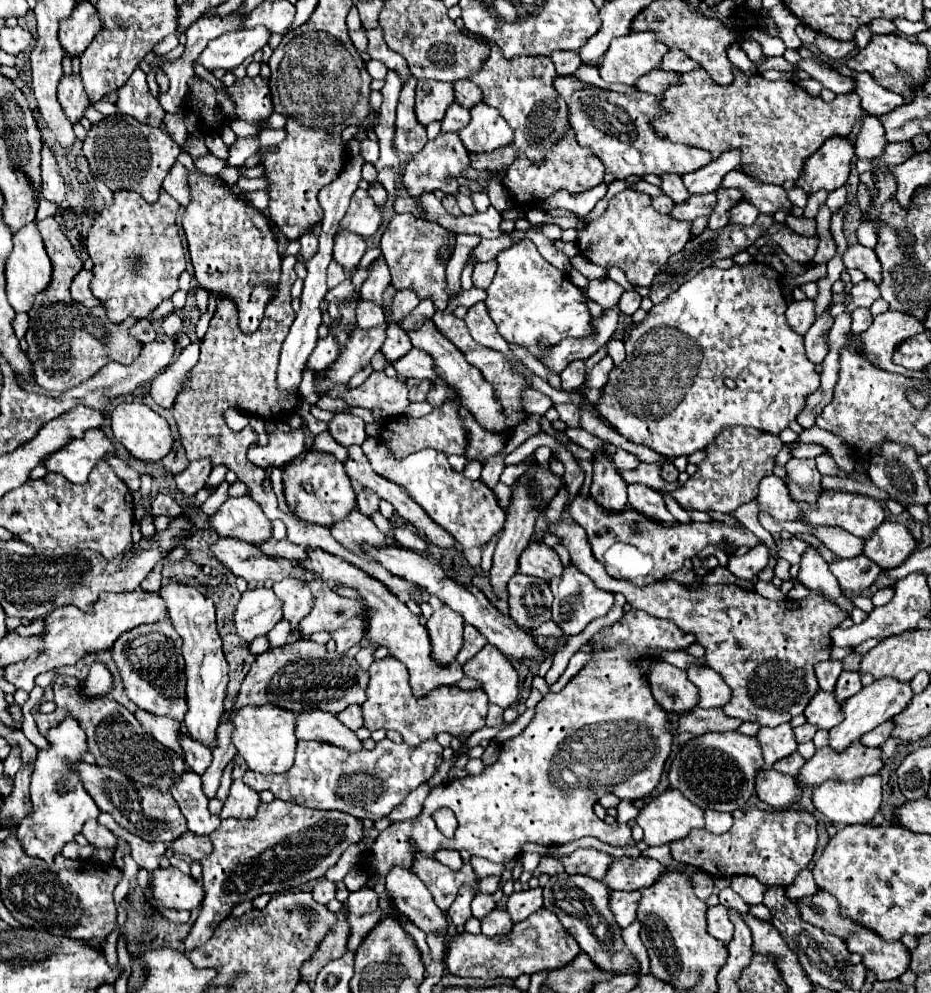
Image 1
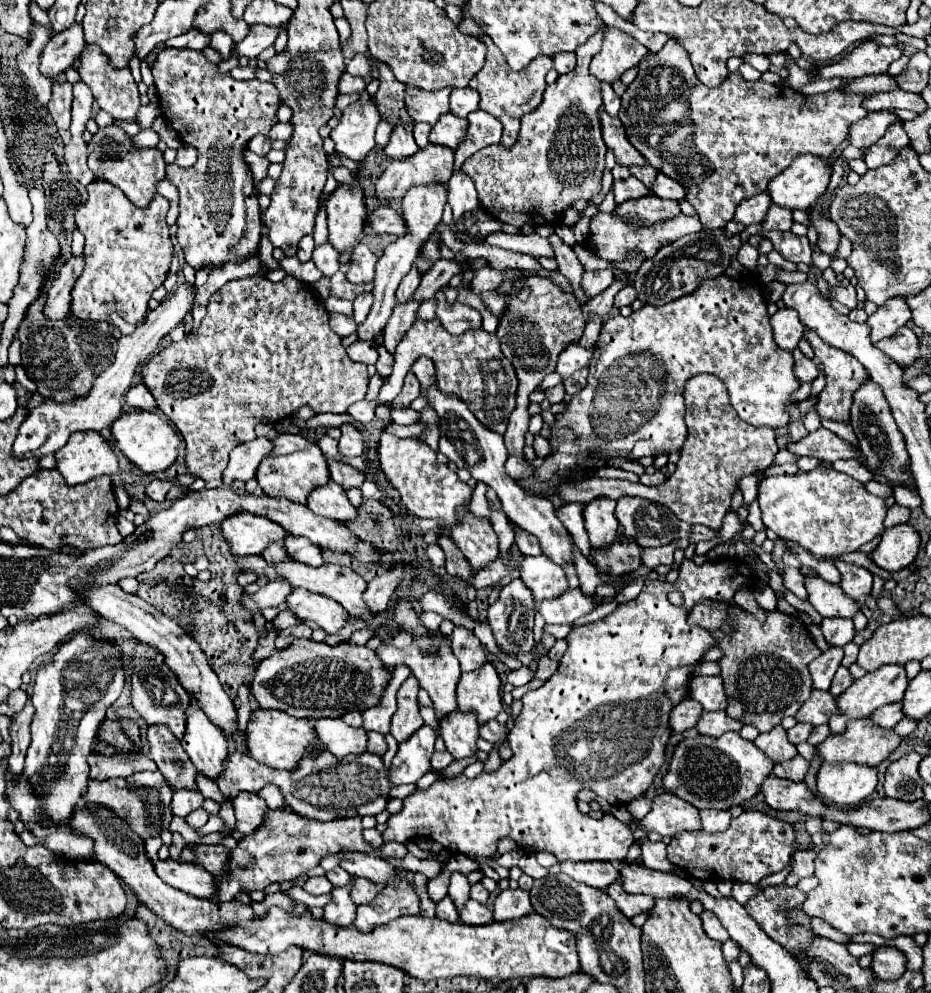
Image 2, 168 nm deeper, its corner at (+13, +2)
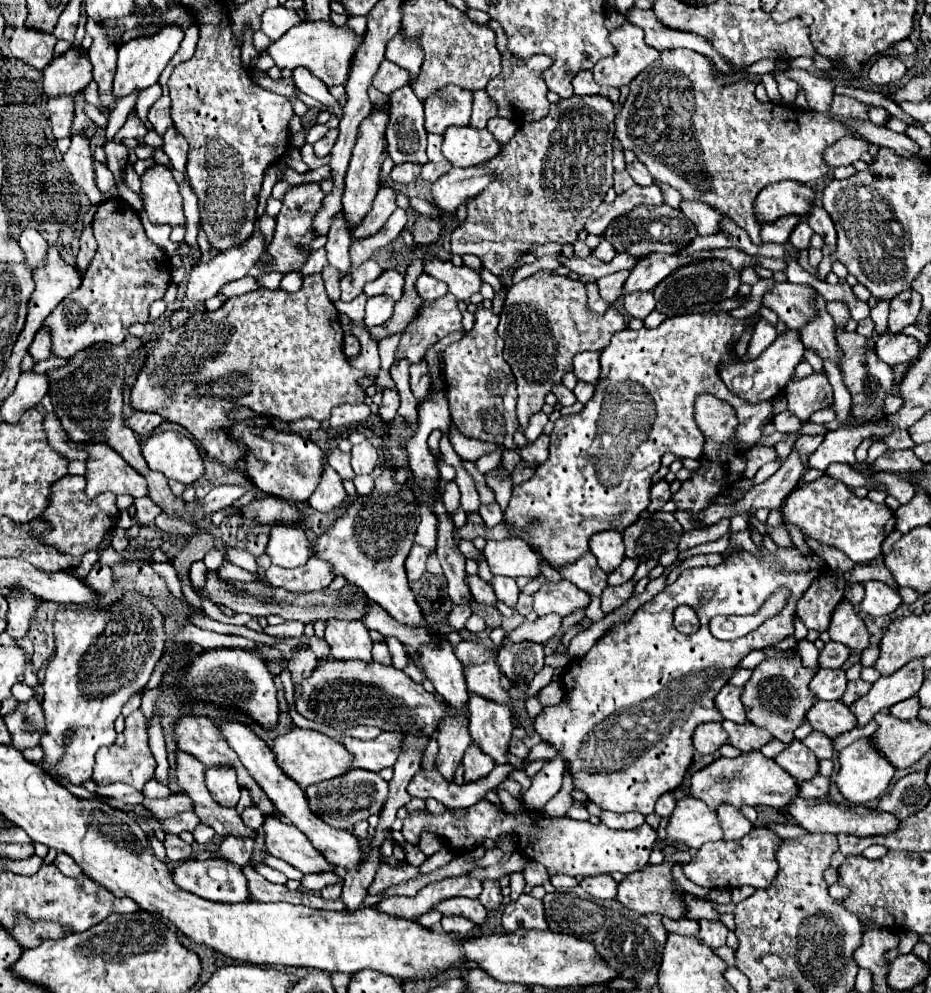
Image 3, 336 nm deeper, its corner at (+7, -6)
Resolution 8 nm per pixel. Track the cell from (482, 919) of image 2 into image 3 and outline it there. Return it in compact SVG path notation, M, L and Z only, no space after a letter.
M452 897L448 901L440 901L440 905L434 905L434 909L442 915L462 915L476 925L482 925L486 919L486 909L480 905L480 901L468 897Z

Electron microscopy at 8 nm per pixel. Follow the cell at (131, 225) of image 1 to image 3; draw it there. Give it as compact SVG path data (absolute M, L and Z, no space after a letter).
M110 199L98 207L94 215L94 237L98 243L96 255L90 261L90 267L84 273L82 285L72 291L42 323L52 337L52 353L60 359L74 357L80 349L86 349L94 343L112 343L120 345L128 335L128 327L134 323L148 323L148 307L152 301L162 299L170 283L170 263L166 253L156 247L144 233L140 217L126 207L120 199Z

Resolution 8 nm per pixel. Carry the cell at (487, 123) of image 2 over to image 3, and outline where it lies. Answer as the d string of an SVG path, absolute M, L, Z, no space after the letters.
M494 117L488 121L488 131L500 141L500 143L508 143L514 133L518 131L518 125L512 119L506 117Z

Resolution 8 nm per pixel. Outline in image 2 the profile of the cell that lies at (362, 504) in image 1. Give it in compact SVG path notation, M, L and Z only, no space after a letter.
M328 461L328 467L330 467L330 477L332 477L332 481L334 481L334 483L340 483L340 487L342 487L344 491L348 491L348 489L352 489L352 487L360 489L360 485L364 483L364 475L362 475L358 469L354 469L352 465L348 465L348 463Z

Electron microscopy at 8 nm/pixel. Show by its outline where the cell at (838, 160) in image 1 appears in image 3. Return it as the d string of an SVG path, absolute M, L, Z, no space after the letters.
M780 181L768 185L756 197L756 221L776 221L784 215L806 215L812 207L814 191L798 181Z

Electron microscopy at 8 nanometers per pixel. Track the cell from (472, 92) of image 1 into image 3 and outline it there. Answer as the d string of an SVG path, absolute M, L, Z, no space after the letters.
M476 91L474 93L474 111L472 111L470 127L484 129L486 123L488 123L488 119L492 119L496 115L498 115L496 103L486 95L486 91Z

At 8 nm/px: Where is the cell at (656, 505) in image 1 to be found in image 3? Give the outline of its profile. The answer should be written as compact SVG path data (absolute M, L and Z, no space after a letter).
M658 511L652 517L642 513L640 519L624 531L626 557L638 563L658 559L664 551L676 549L682 533L682 525L674 513Z

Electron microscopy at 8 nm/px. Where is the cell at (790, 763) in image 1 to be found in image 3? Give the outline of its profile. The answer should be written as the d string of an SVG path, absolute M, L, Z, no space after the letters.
M816 775L810 781L802 781L800 783L800 795L806 799L824 799L830 791L830 779Z

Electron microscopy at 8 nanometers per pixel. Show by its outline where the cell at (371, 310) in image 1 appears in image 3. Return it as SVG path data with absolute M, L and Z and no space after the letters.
M378 295L378 297L370 297L366 303L366 319L364 323L368 327L374 325L382 325L384 321L388 321L394 313L394 305L392 299L388 295Z

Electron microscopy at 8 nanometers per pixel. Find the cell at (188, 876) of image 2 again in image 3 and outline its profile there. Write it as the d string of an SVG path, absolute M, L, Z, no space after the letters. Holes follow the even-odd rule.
M212 857L204 861L198 859L182 861L174 869L174 883L180 889L210 901L222 901L222 903L248 901L248 885L242 867L222 857ZM212 869L216 869L216 877Z

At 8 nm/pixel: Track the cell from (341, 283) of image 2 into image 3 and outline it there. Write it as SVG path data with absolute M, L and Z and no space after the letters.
M388 269L376 281L372 281L364 287L364 293L368 297L372 297L372 295L390 295L394 301L398 301L402 297L402 291L404 291L404 277L396 269Z

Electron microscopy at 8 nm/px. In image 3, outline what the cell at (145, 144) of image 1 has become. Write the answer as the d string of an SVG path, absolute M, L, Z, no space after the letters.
M162 165L150 167L142 175L142 195L146 215L154 225L186 227L182 195L178 193L178 183L174 181L170 169Z

